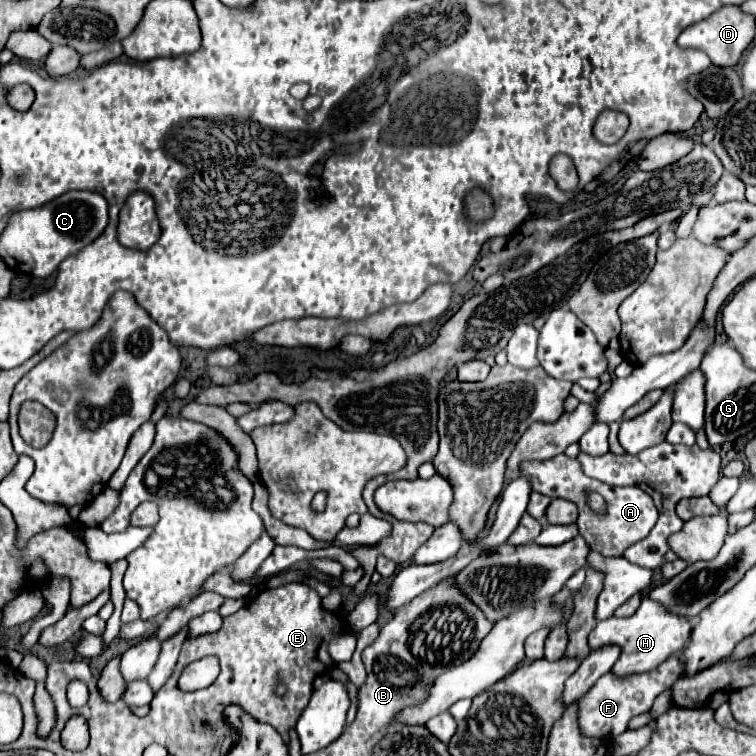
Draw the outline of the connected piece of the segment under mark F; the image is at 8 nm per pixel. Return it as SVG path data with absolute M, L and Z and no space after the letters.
M673 654L665 664L657 666L653 672L631 676L629 680L613 680L611 672L601 676L601 680L579 700L579 730L583 736L593 736L601 740L611 740L627 730L627 724L633 716L649 712L653 700L667 690L679 676L683 676L683 664L679 662L679 654Z

